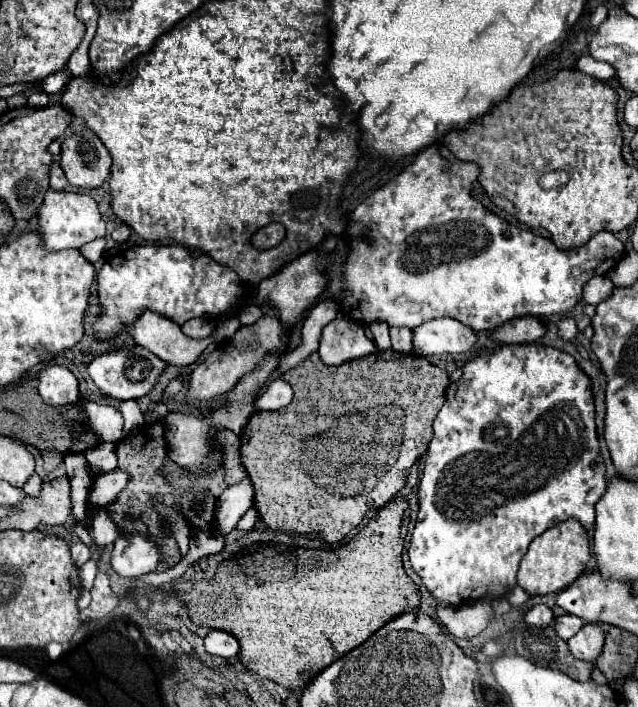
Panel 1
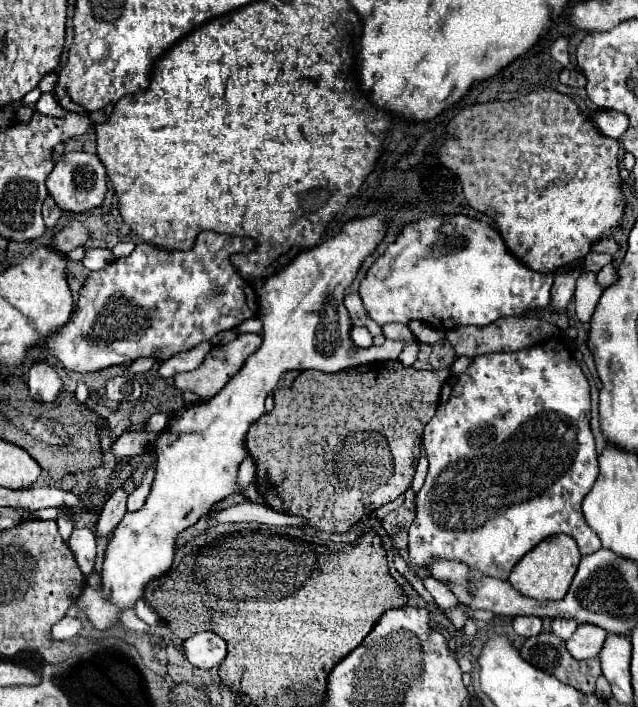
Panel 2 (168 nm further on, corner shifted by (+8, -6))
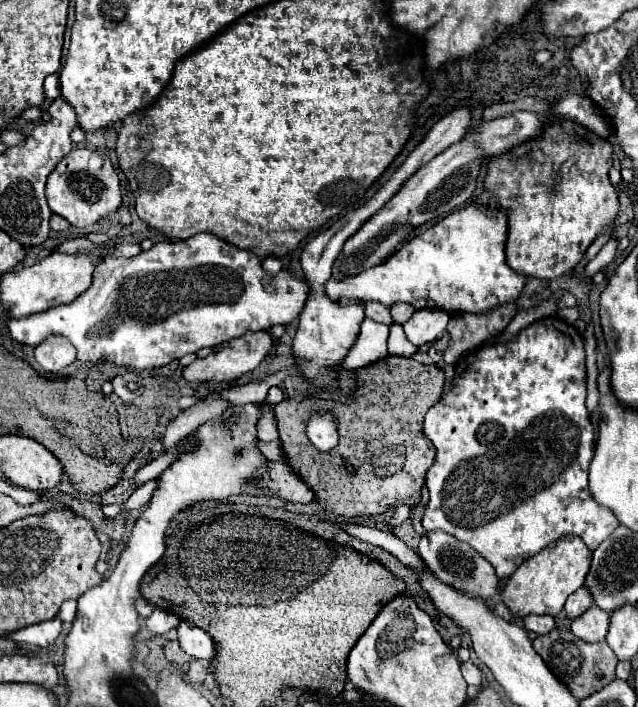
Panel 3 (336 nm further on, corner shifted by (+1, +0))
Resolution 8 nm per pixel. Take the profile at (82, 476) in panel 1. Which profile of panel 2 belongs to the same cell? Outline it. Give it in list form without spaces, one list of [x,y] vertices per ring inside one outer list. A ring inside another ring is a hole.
[[[75,528],[67,544],[75,554],[81,572],[89,576],[95,566],[95,534],[89,528]]]

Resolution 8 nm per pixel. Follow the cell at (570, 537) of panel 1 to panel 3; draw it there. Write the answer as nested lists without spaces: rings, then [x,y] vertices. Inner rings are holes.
[[[566,534],[564,538],[552,542],[526,562],[518,566],[518,570],[508,578],[502,598],[504,604],[510,608],[514,616],[524,618],[526,614],[550,614],[556,616],[562,608],[566,598],[584,584],[584,578],[590,568],[592,552],[586,548],[582,538]]]

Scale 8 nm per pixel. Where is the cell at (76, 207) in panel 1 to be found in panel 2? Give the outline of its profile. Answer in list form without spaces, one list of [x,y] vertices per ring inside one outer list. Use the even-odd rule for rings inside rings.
[[[71,220],[71,224],[67,228],[63,228],[57,236],[55,236],[55,248],[61,252],[69,252],[77,246],[83,246],[83,242],[89,238],[85,226],[79,220]]]

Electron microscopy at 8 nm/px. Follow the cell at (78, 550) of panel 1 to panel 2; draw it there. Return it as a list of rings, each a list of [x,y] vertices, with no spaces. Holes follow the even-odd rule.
[[[57,516],[57,526],[59,526],[59,534],[63,536],[63,540],[67,542],[73,532],[73,516]]]

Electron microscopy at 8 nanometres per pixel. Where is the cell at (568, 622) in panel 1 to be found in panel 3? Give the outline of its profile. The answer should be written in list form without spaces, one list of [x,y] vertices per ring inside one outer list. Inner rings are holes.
[[[580,588],[580,590],[576,590],[574,594],[568,596],[568,602],[566,602],[564,610],[566,610],[568,618],[574,620],[574,618],[578,618],[584,610],[588,610],[590,606],[592,606],[592,596],[588,594],[588,590]]]

